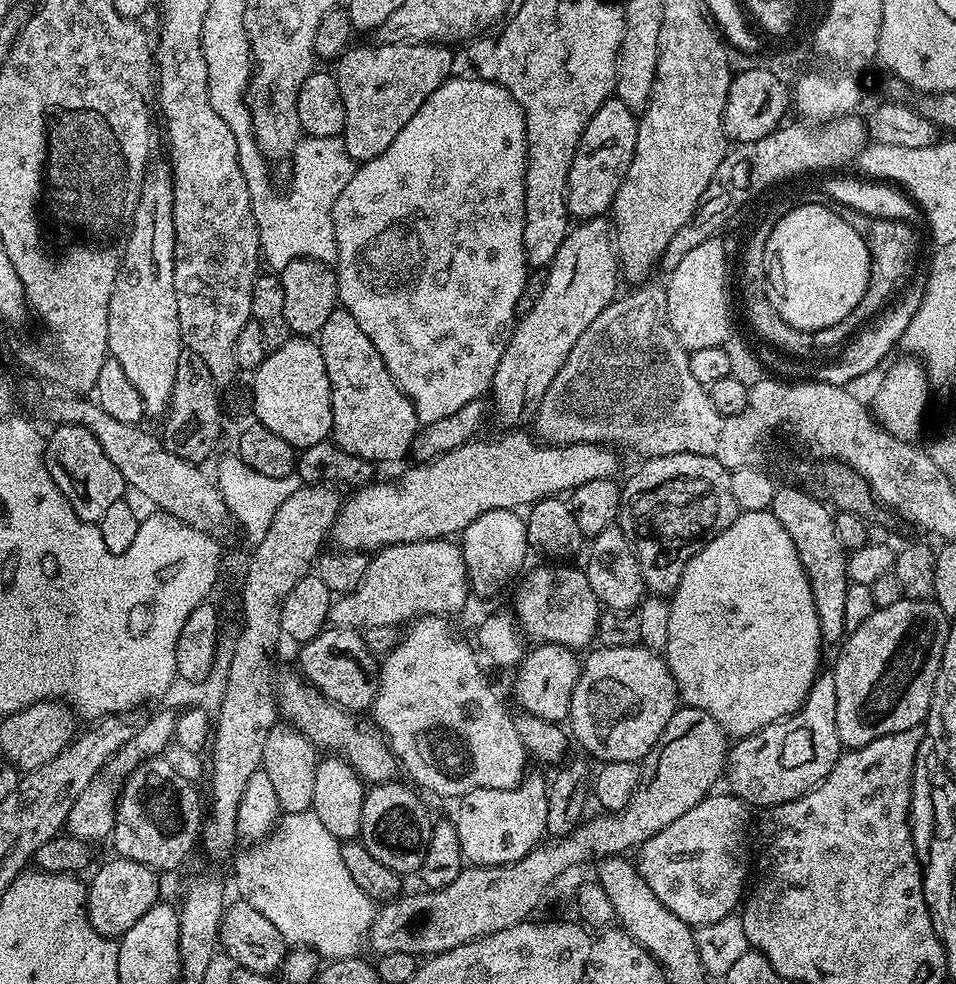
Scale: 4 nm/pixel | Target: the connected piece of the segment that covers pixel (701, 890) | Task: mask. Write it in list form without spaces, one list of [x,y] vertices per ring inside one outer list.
[[[709,794],[694,810],[686,810],[682,818],[670,822],[666,830],[658,830],[638,849],[638,867],[646,886],[658,894],[658,902],[666,910],[693,926],[713,924],[733,915],[750,880],[749,805],[731,794],[716,795]]]

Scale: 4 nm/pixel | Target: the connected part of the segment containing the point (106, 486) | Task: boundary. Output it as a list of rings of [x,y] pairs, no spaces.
[[[61,424],[53,429],[52,437],[49,435],[44,445],[44,464],[50,478],[54,478],[74,514],[88,524],[96,524],[114,502],[125,499],[126,485],[122,474],[118,474],[118,466],[106,458],[106,450],[102,450],[98,438],[94,438],[90,430],[77,424]]]

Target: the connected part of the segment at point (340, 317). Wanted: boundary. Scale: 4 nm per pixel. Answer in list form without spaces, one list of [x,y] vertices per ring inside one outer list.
[[[337,306],[318,333],[318,343],[332,383],[331,439],[334,443],[358,458],[373,462],[408,456],[418,431],[412,399],[394,382],[382,354],[362,334],[362,326],[350,318],[348,311]]]

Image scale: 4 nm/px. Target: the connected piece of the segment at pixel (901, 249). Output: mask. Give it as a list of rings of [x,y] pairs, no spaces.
[[[841,207],[839,214],[846,222],[850,222],[850,226],[854,226],[854,230],[858,230],[862,242],[866,242],[866,250],[870,258],[866,294],[862,298],[862,302],[858,302],[858,306],[854,306],[854,310],[850,310],[850,314],[846,314],[846,318],[842,318],[842,322],[838,325],[838,332],[841,332],[844,338],[852,338],[893,299],[892,291],[896,287],[899,289],[908,284],[913,269],[918,264],[916,236],[912,233],[913,225],[911,223],[870,217],[846,207]]]

